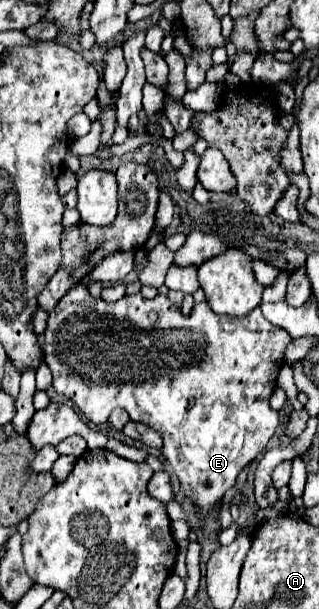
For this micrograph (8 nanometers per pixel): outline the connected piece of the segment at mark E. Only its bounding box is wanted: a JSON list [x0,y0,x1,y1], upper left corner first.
[43,284,291,538]

